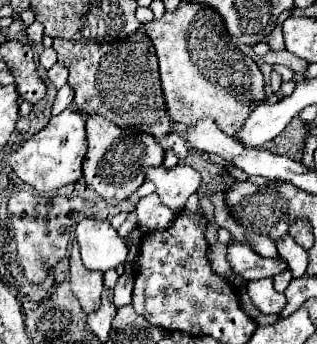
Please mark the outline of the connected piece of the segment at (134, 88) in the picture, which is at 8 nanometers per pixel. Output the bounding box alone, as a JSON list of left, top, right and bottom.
[53,30,173,138]

